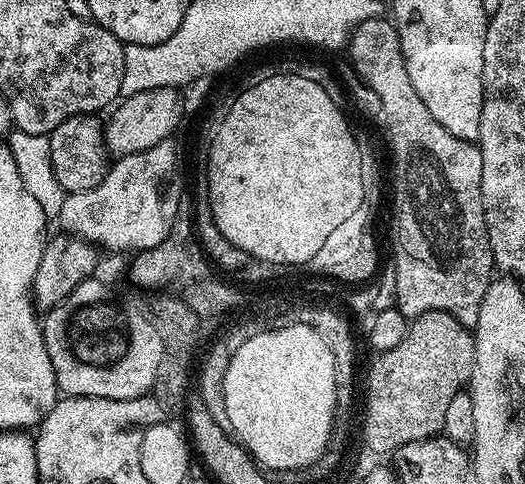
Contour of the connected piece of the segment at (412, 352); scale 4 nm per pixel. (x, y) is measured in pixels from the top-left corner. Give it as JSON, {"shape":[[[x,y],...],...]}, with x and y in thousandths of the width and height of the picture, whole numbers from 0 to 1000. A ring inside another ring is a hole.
{"shape":[[[817,643],[777,669],[771,700],[764,700],[756,717],[720,736],[722,752],[714,750],[712,771],[707,775],[707,802],[695,814],[699,855],[691,862],[693,915],[714,936],[745,940],[771,915],[810,911],[842,897],[848,847],[861,831],[863,816],[884,810],[897,785],[905,740],[903,686],[848,643]]]}

